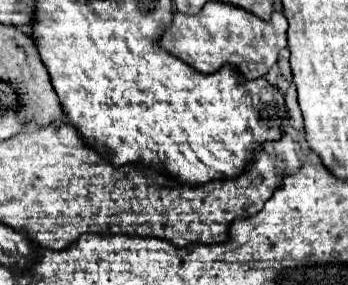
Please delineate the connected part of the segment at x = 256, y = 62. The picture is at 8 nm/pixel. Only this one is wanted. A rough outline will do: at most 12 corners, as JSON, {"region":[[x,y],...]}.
{"region":[[232,4],[176,12],[160,44],[202,74],[266,76],[288,22]]}

